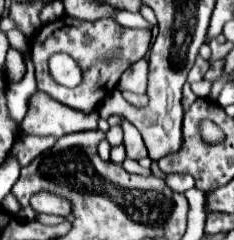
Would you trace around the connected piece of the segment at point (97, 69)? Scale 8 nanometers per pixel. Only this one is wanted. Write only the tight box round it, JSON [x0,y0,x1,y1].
[31,16,151,112]

